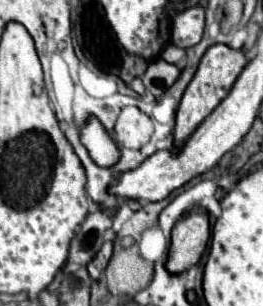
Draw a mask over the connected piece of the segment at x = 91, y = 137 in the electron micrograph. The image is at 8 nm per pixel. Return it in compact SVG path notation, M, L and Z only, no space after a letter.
M88 117L80 127L80 141L88 149L92 161L100 167L112 167L120 159L120 147L108 135L104 125L96 117Z

